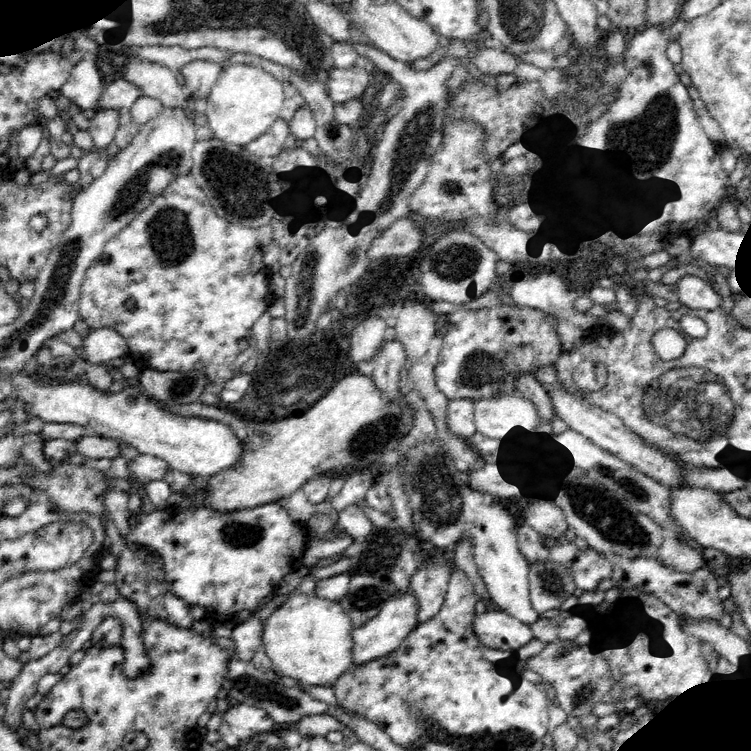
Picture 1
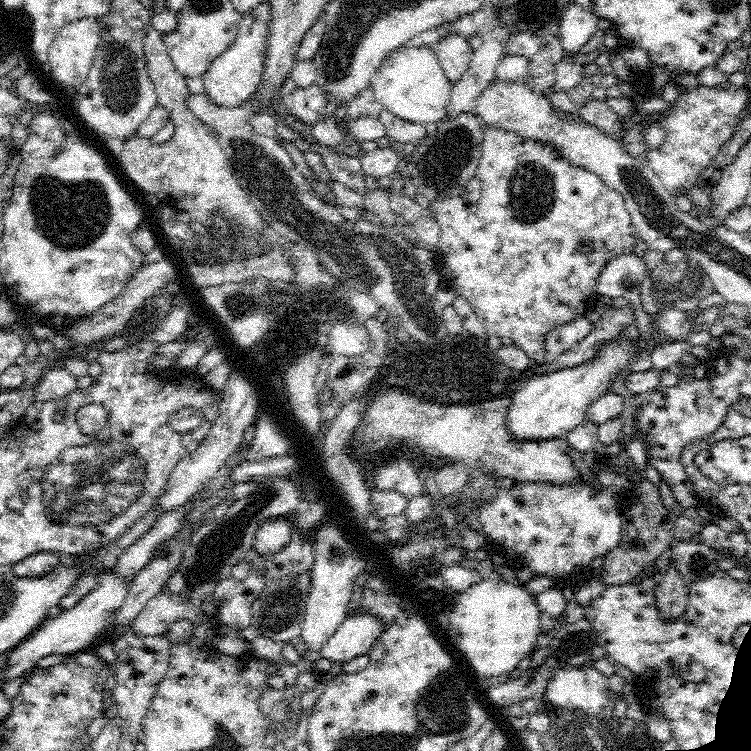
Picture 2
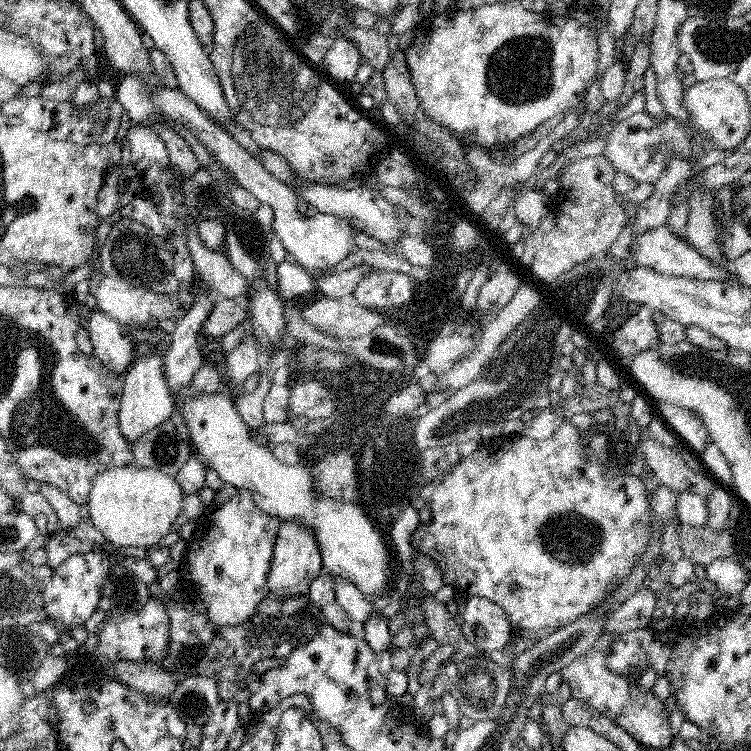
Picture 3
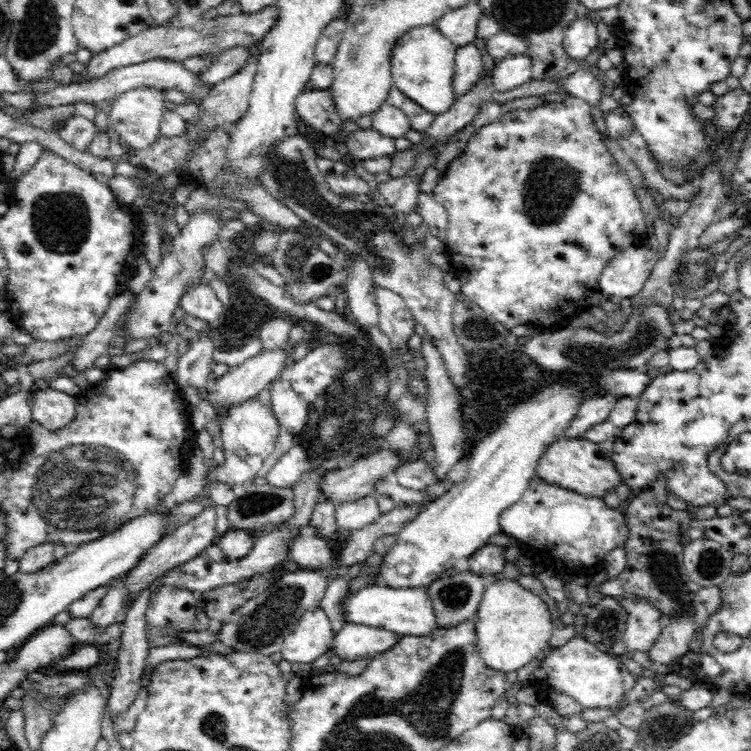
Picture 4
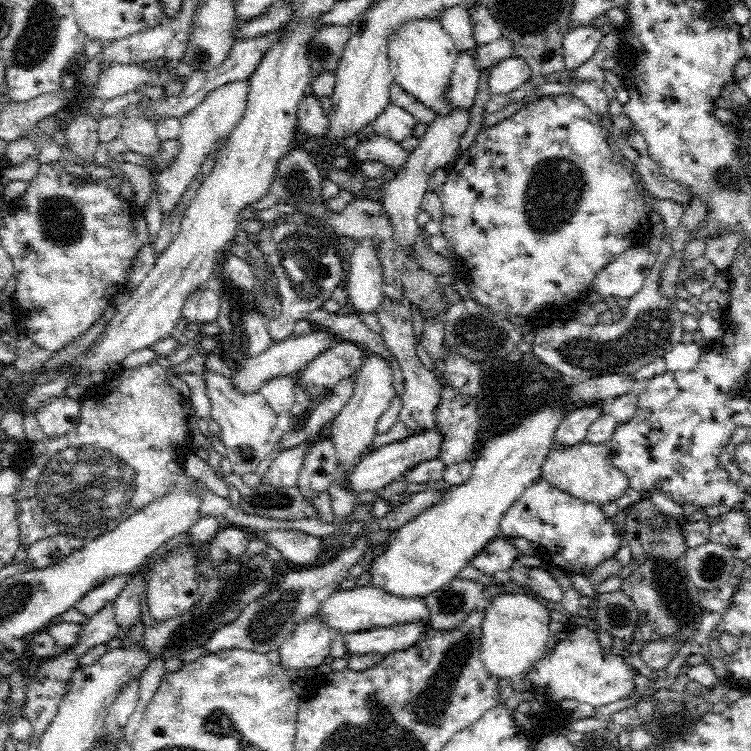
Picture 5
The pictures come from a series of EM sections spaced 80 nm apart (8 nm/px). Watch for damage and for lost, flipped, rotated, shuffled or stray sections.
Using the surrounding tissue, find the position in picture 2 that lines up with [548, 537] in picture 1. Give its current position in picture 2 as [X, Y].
[275, 562]

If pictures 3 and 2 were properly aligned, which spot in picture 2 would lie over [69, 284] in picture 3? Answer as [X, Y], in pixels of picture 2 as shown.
[304, 676]

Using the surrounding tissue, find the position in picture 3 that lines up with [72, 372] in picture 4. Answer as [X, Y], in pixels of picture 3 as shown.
[369, 83]

